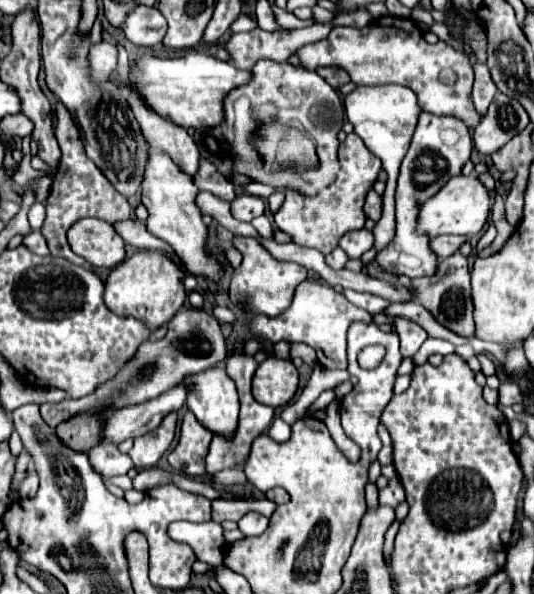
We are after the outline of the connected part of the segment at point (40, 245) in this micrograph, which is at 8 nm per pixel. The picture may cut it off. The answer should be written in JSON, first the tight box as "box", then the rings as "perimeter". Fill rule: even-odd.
{"box":[22,232,48,256],"perimeter":[[[30,232],[30,234],[22,240],[22,244],[24,244],[32,254],[40,254],[40,256],[48,254],[46,240],[44,240],[44,236],[42,236],[40,232]]]}

